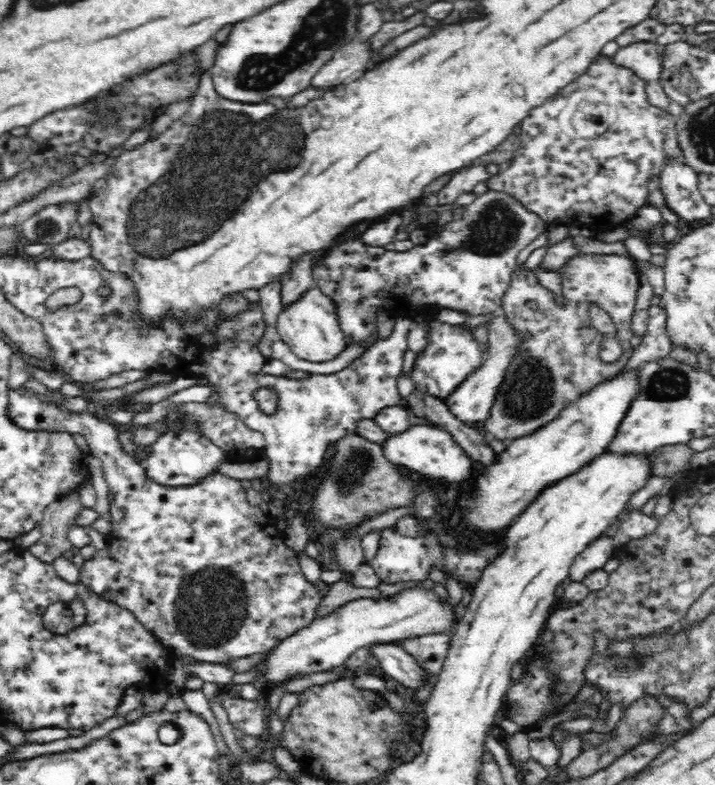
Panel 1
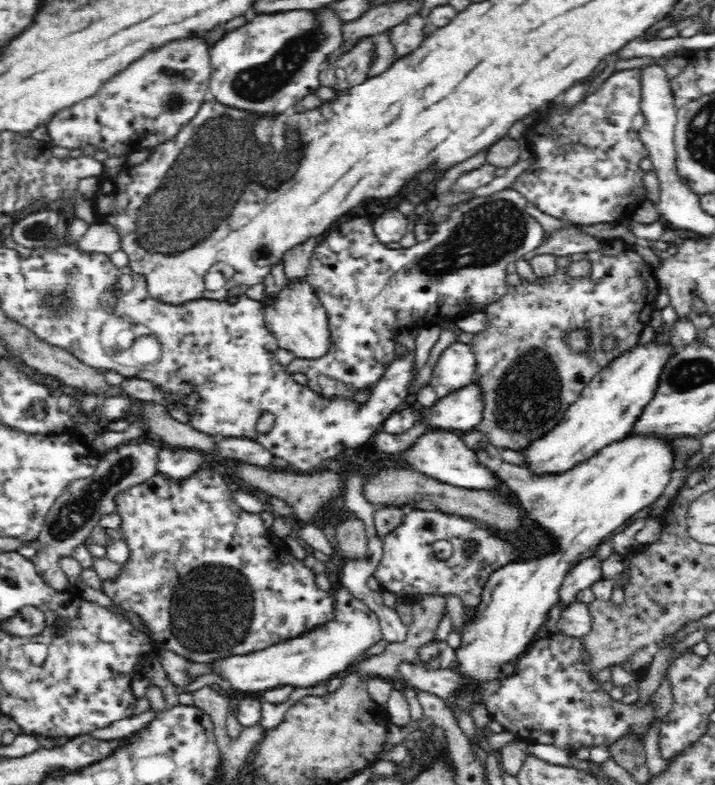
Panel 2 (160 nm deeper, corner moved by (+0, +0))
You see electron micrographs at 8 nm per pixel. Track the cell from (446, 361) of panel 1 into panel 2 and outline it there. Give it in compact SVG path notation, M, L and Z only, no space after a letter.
M455 341L438 356L428 384L441 399L476 380L477 376L477 357L472 346Z

